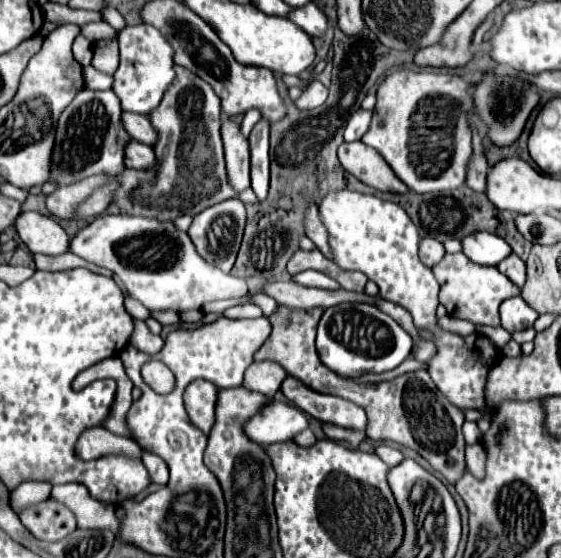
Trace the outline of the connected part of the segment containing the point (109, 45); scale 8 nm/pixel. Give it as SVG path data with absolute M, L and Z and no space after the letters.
M106 39L94 43L94 59L92 65L96 71L114 75L118 69L118 41L116 39Z

